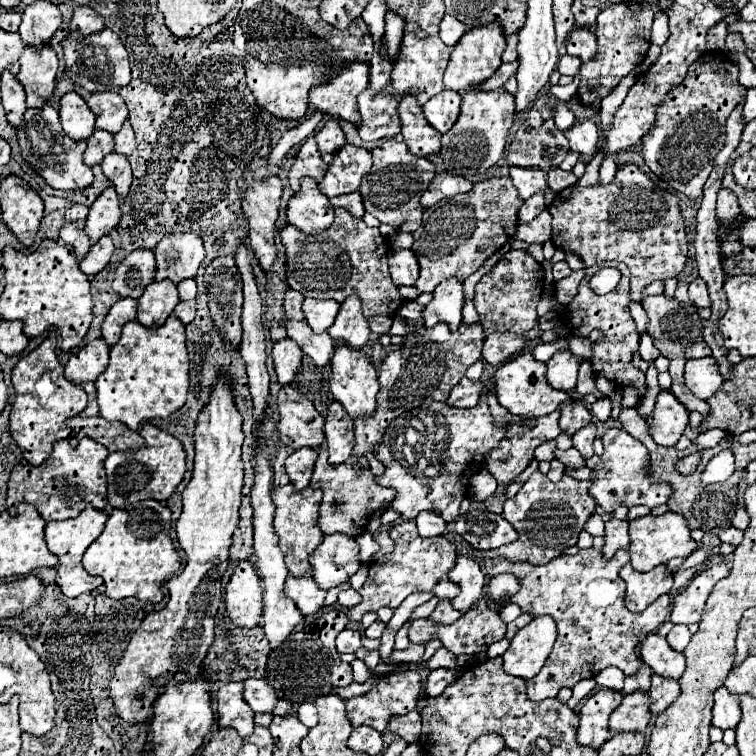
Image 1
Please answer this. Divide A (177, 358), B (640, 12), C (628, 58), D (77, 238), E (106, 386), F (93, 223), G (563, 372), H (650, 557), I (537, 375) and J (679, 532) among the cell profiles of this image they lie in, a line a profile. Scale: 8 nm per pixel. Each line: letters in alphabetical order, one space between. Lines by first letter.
A E
B C
D
F
G
H J
I

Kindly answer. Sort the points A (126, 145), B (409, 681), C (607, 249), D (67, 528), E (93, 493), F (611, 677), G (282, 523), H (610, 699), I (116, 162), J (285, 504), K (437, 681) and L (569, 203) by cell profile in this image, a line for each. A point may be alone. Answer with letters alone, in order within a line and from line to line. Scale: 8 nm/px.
A
B
C L
D
E
F
G J
H
I
K

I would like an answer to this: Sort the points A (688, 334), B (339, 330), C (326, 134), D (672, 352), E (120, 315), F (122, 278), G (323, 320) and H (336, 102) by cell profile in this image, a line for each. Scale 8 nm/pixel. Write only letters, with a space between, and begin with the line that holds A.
A D
B
C
E
F
G
H

